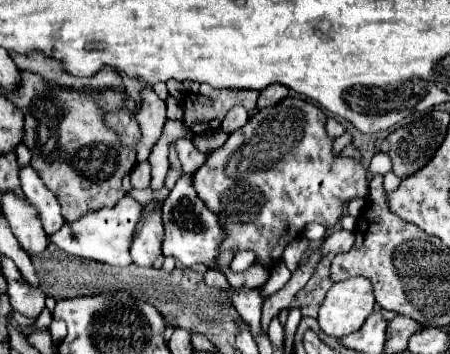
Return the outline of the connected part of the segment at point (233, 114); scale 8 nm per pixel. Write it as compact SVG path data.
M235 107L235 109L231 109L231 111L225 115L221 129L225 129L227 133L231 133L231 131L243 127L243 125L247 123L247 119L249 119L249 113L247 113L243 107Z

